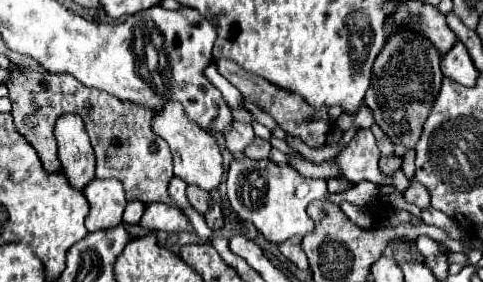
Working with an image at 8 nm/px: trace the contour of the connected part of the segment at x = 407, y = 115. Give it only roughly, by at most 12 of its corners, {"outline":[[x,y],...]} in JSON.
{"outline":[[398,32],[364,102],[414,150],[444,74],[436,48]]}

